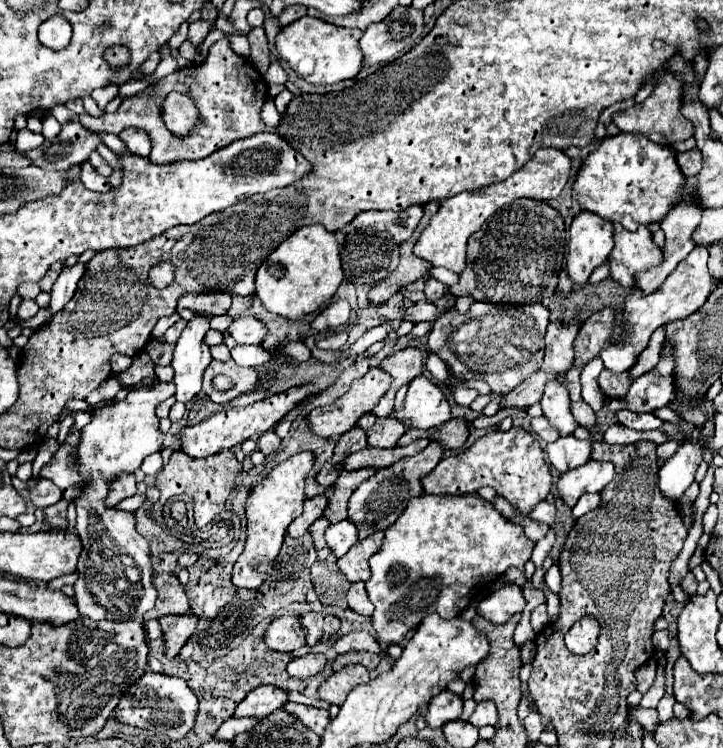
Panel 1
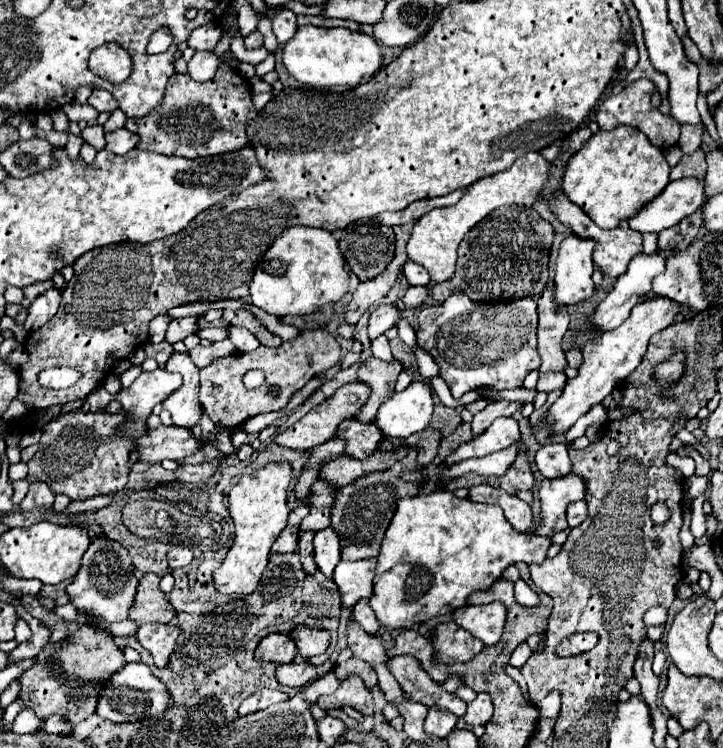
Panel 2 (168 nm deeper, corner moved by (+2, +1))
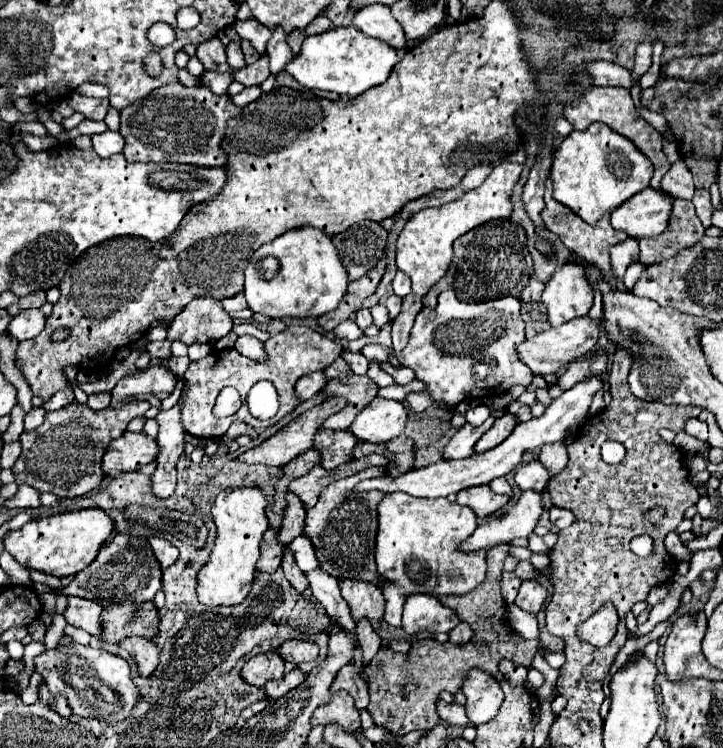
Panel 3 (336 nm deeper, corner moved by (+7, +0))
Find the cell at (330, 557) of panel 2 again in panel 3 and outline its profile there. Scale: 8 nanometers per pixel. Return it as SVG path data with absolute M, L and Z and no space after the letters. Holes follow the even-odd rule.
M300 535L296 537L288 549L294 553L294 559L296 559L296 565L302 569L302 571L312 571L312 569L320 569L320 563L316 561L316 553L312 549L312 541L308 541L308 537Z

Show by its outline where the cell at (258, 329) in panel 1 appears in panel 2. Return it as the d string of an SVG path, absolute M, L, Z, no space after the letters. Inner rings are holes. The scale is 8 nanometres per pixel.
M231 326L229 328L229 340L237 346L239 352L249 352L249 350L255 350L259 346L259 340L247 328Z

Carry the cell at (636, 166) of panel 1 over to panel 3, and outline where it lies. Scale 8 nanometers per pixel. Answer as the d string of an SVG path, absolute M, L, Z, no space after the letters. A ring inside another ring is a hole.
M592 123L586 131L572 131L556 149L552 161L554 199L570 207L588 225L596 225L600 217L610 215L632 195L650 187L652 175L654 169L648 157L628 137L604 123Z

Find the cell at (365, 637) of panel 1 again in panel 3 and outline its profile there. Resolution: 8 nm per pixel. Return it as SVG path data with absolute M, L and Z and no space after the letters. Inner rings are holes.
M438 699L438 701L436 701L436 711L438 711L440 719L442 719L444 723L448 723L448 725L458 725L458 727L468 725L466 711L464 711L464 707L458 705L458 703L446 705L442 699Z

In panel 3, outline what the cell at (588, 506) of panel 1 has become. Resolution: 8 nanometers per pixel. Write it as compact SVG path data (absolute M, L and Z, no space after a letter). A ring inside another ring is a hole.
M550 507L548 509L550 513L550 521L558 527L558 529L566 529L574 523L574 517L572 517L572 511L568 509L560 509L560 507Z

